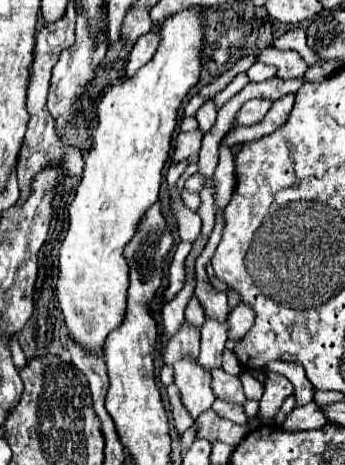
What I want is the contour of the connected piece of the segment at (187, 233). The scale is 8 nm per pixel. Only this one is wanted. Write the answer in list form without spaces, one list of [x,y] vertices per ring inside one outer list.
[[[170,187],[170,197],[172,197],[172,203],[174,203],[174,211],[176,211],[176,219],[178,219],[178,233],[180,233],[180,239],[182,241],[190,241],[194,243],[196,237],[200,235],[200,229],[202,229],[202,221],[200,221],[200,215],[196,211],[190,211],[182,199],[178,197],[178,189],[176,187]]]

